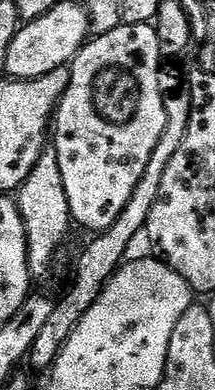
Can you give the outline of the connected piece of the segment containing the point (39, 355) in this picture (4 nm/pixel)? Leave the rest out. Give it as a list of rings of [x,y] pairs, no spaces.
[[[183,90],[183,92],[175,94],[168,93],[165,100],[165,132],[162,133],[157,148],[153,150],[153,156],[150,157],[145,174],[138,181],[137,188],[134,189],[133,196],[130,197],[129,203],[122,210],[121,216],[114,221],[109,229],[92,237],[95,239],[84,248],[75,268],[73,284],[67,294],[56,301],[52,315],[49,316],[48,320],[45,320],[45,325],[41,328],[40,335],[34,340],[33,348],[28,354],[29,364],[31,362],[35,368],[47,370],[54,365],[56,356],[59,355],[61,347],[64,346],[64,342],[68,339],[73,328],[80,322],[81,316],[92,307],[108,280],[122,265],[133,238],[146,229],[149,212],[152,211],[152,206],[160,194],[161,179],[168,167],[169,160],[173,158],[174,153],[181,146],[181,140],[184,139],[184,134],[188,128],[189,112],[191,111],[188,91]]]

